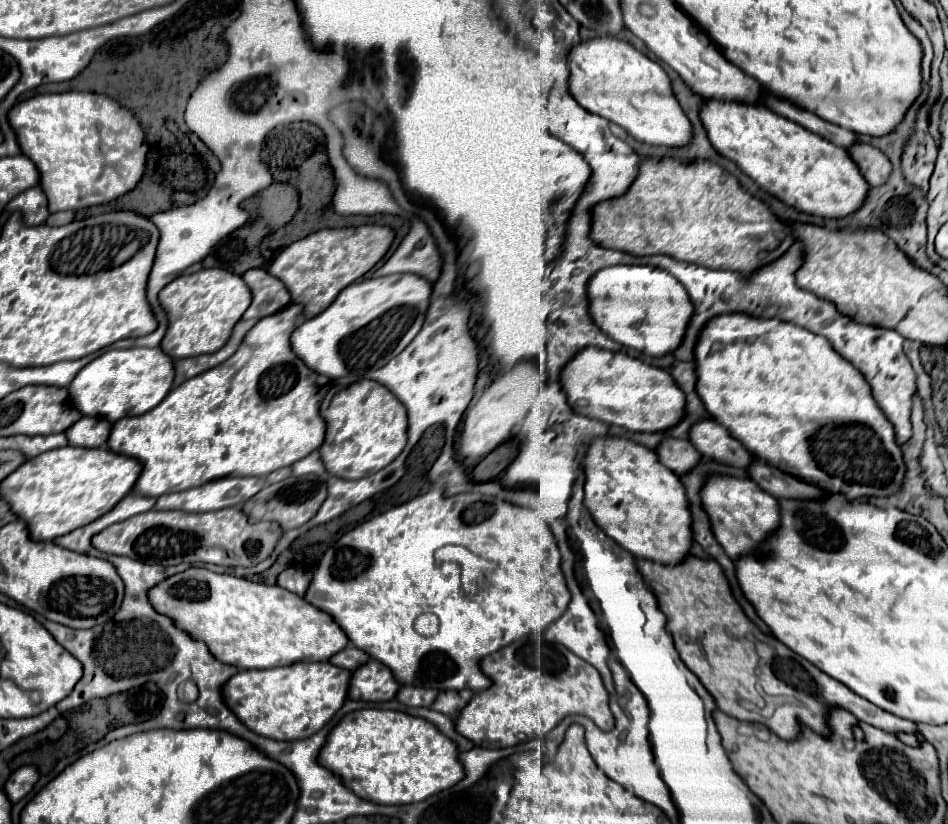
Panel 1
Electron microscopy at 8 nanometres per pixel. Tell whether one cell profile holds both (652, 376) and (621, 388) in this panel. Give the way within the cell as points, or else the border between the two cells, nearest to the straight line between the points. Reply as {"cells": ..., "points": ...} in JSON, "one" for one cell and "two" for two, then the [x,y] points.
{"cells":"one","points":[[619,385]]}

